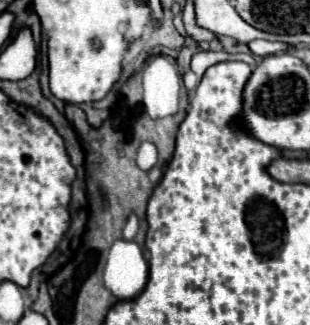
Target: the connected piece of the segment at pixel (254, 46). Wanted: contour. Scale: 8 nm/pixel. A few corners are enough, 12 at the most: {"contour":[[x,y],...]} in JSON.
{"contour":[[256,39],[248,43],[250,51],[266,57],[294,49],[288,43],[272,43]]}

